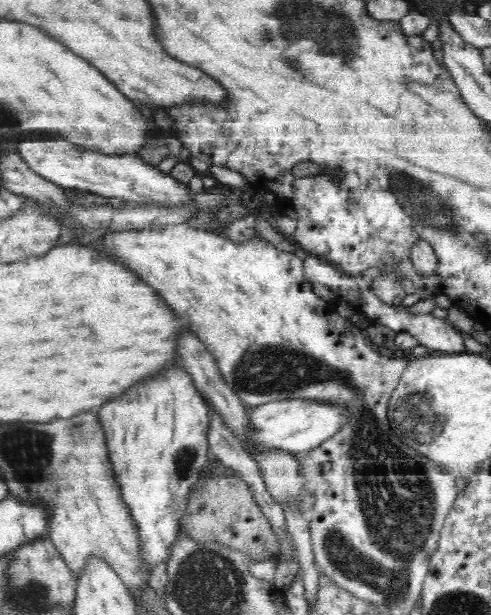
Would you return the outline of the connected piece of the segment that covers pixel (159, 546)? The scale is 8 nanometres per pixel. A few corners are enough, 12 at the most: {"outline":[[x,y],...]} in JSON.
{"outline":[[180,367],[100,409],[111,464],[170,556],[210,461],[208,403]]}

